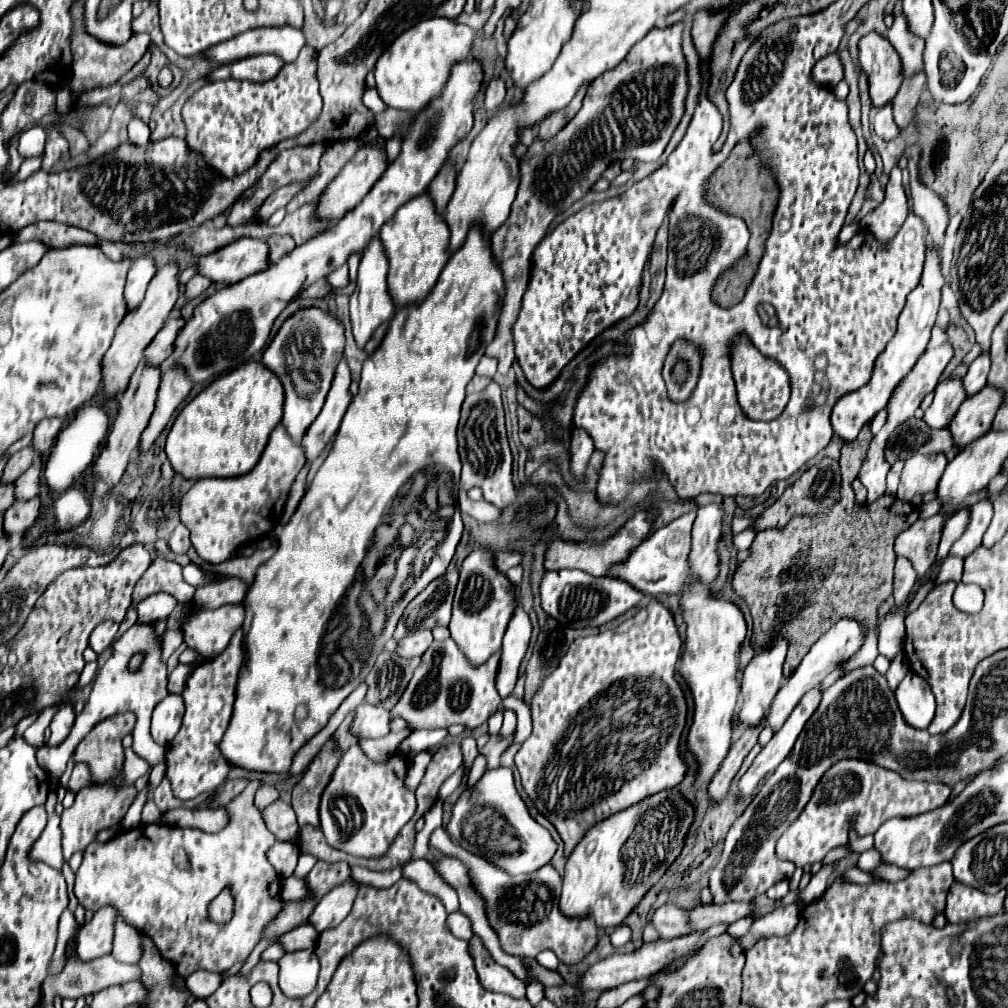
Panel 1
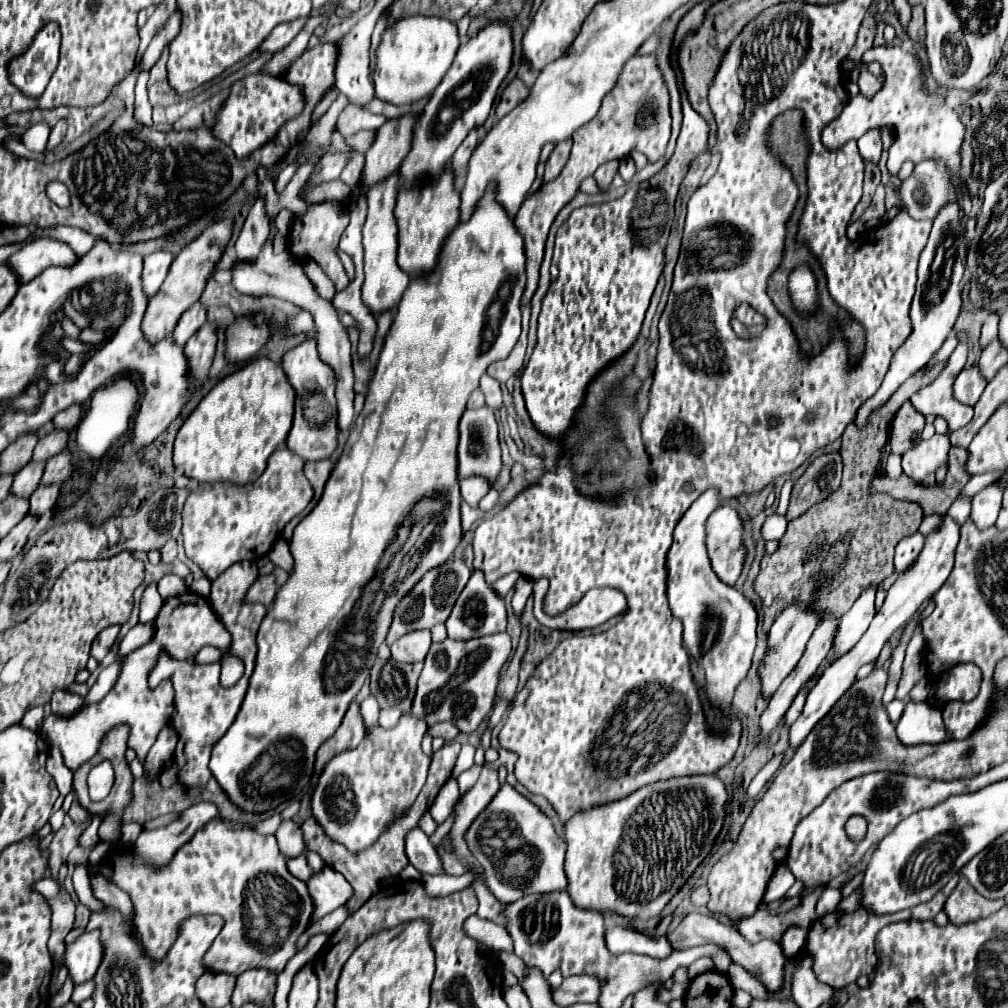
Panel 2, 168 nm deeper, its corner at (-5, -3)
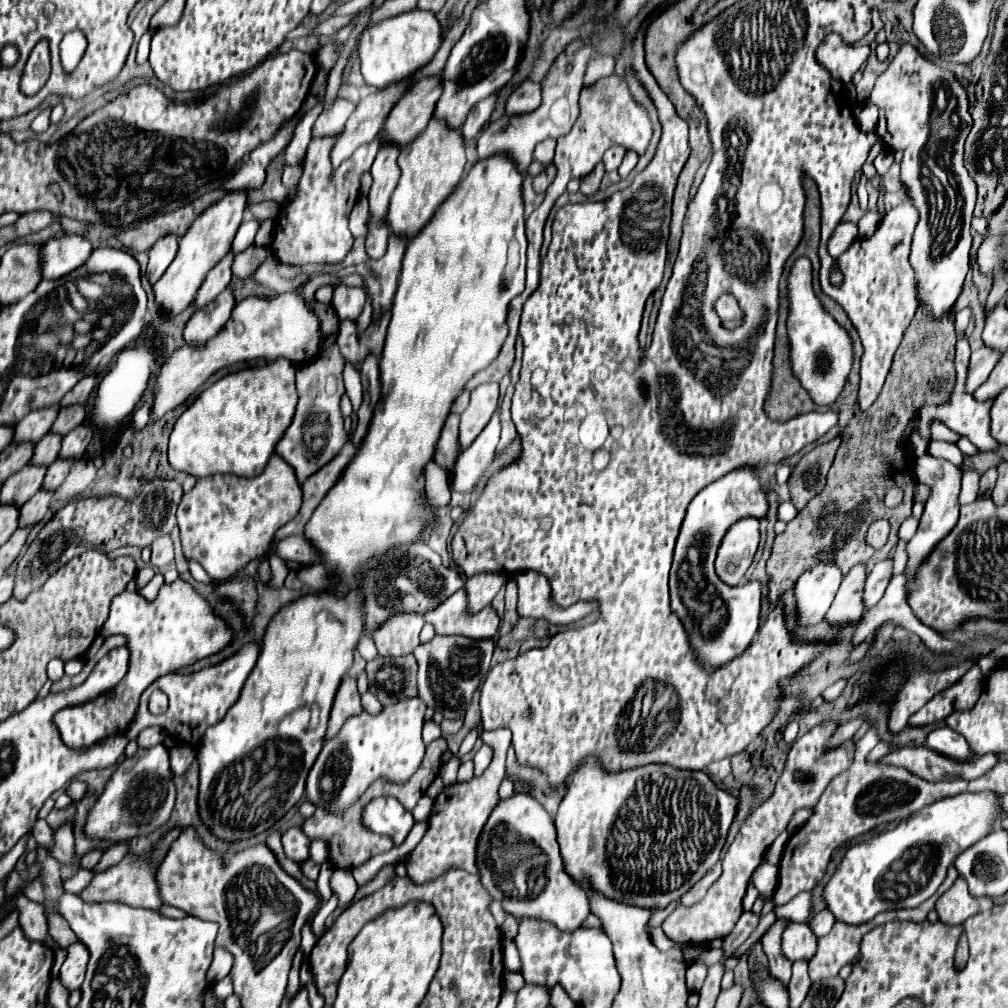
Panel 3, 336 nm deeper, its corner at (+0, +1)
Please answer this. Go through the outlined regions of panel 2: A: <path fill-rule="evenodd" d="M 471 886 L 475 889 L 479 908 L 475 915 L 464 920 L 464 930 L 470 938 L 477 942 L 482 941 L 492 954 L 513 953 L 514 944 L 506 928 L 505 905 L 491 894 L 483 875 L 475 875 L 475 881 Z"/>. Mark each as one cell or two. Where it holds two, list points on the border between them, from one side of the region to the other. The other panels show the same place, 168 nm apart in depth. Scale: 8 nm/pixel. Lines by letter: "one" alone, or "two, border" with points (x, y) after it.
A: two, border (475, 914), (480, 918), (489, 919), (505, 927)

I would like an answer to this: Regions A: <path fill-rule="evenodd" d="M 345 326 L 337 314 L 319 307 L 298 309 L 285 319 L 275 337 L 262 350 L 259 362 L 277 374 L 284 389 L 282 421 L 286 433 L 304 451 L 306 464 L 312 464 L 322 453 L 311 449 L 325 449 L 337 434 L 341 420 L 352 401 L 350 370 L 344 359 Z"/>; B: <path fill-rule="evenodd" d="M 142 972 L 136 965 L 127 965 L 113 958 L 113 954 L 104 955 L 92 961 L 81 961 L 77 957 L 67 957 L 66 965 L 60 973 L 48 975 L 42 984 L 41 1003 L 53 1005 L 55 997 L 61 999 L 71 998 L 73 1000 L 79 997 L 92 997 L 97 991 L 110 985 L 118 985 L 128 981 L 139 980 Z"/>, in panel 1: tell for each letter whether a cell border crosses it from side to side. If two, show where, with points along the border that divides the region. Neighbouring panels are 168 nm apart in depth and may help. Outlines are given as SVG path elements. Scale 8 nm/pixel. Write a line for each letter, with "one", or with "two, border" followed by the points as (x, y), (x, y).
A: two, border (343, 357), (336, 364), (324, 402), (316, 416), (304, 430), (299, 441), (300, 443)
B: one

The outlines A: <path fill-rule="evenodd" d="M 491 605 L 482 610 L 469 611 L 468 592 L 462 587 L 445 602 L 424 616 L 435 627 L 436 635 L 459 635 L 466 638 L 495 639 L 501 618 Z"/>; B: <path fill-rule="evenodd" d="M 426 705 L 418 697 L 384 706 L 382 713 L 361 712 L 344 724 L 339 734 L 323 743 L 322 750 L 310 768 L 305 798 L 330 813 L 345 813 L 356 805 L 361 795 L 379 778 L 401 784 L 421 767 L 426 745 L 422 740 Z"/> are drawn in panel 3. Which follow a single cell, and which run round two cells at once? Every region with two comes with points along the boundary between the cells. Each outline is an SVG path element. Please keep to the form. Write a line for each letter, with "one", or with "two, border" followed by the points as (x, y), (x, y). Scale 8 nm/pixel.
A: one
B: one

